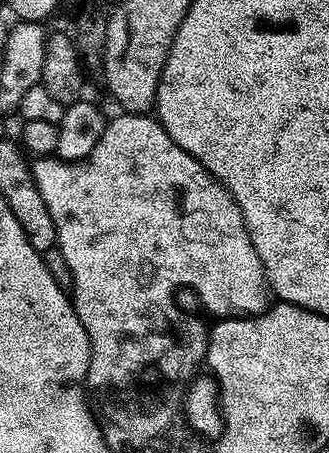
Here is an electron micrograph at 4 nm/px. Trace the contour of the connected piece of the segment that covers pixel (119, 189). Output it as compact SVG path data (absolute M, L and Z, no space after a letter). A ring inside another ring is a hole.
M118 113L115 119L113 116L107 122L104 137L100 137L100 141L96 141L96 149L92 149L92 153L88 153L88 157L79 159L77 163L67 163L66 160L57 157L38 157L33 160L32 170L36 185L40 189L40 197L44 197L44 205L48 205L48 213L52 213L52 225L56 225L57 250L64 253L64 261L68 261L68 269L72 269L74 312L78 314L80 325L84 325L84 329L88 333L90 364L86 374L86 387L90 395L95 392L98 392L98 395L106 395L106 403L110 403L110 407L106 407L106 415L110 415L110 419L114 419L114 415L118 415L118 419L122 419L122 407L114 407L114 399L118 399L118 395L122 395L122 387L126 387L126 383L130 383L130 371L138 371L138 367L142 367L142 363L158 363L158 367L162 367L162 371L170 371L170 375L174 375L174 371L192 375L195 372L194 366L205 360L208 331L205 326L202 328L200 320L189 319L178 308L174 294L181 287L191 287L198 294L199 301L214 314L214 317L259 315L271 302L272 292L267 284L260 257L252 245L252 237L246 228L242 210L238 208L236 201L226 191L226 188L202 168L199 159L194 159L187 151L180 149L180 145L176 145L176 141L172 141L172 137L162 128L157 118L146 113ZM118 339L134 339L134 343L126 343L126 347L122 347L122 351L118 351ZM118 355L122 355L122 359L126 359L126 363L122 363L122 371L118 371Z

